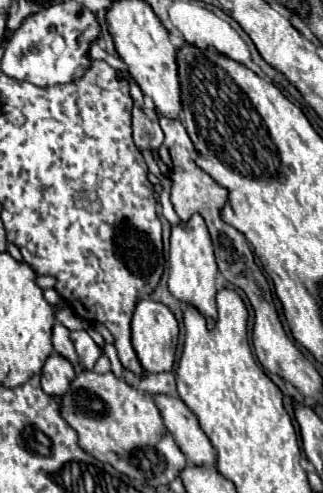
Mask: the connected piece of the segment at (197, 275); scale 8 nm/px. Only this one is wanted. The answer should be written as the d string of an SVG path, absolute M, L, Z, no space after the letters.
M192 214L188 222L180 222L178 226L172 226L170 234L170 276L168 276L168 290L184 304L192 302L198 306L198 310L206 316L208 326L214 326L216 320L216 286L214 276L218 272L212 242L204 224L204 218L200 214Z

